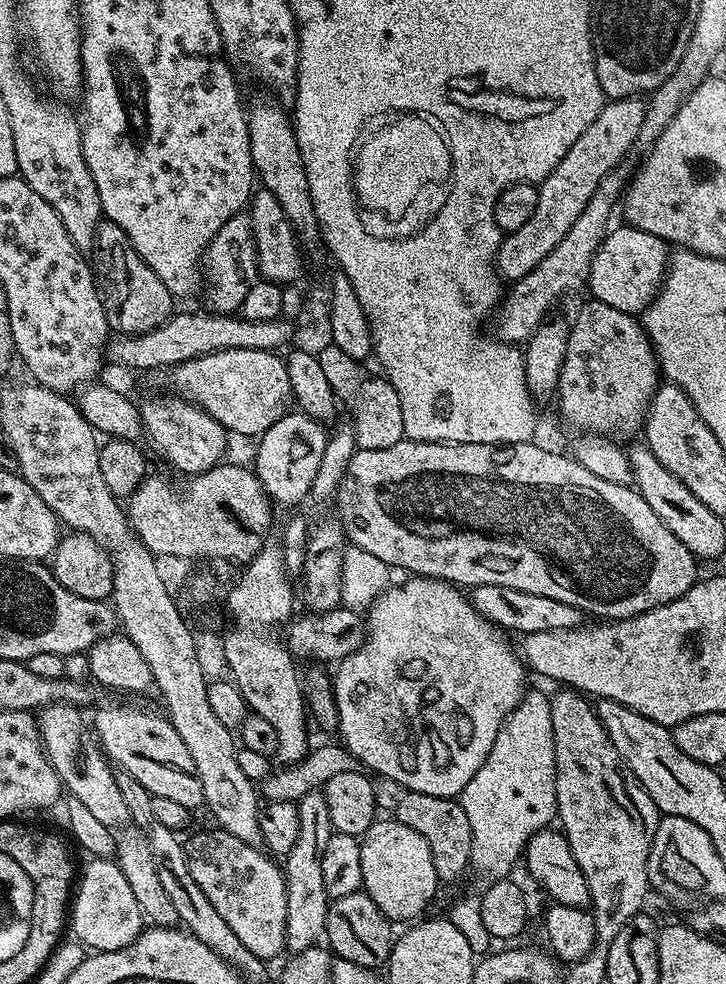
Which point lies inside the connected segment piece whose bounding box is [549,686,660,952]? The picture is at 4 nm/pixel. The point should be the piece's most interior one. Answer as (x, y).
(609, 821)

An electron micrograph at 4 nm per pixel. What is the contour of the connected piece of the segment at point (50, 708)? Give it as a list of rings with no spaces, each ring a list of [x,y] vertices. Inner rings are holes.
[[[48,704],[39,709],[38,727],[44,755],[57,772],[67,795],[78,798],[102,825],[111,830],[119,830],[118,828],[124,823],[127,825],[130,819],[125,799],[118,790],[117,773],[104,752],[95,743],[92,745],[88,741],[80,712],[81,709],[74,704]]]

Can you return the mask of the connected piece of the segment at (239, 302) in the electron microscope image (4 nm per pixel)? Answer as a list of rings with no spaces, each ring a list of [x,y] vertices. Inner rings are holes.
[[[234,215],[218,230],[218,234],[204,250],[202,276],[203,279],[204,276],[208,279],[207,307],[213,312],[239,313],[257,272],[256,245],[252,243],[252,221],[247,215]]]

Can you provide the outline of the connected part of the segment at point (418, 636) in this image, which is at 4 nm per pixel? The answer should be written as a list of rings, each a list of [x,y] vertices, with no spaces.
[[[412,576],[405,584],[389,587],[372,601],[366,612],[366,628],[368,624],[368,641],[357,647],[339,661],[340,669],[334,672],[334,691],[336,693],[336,708],[338,719],[338,733],[342,744],[348,752],[365,769],[373,773],[381,772],[381,777],[400,783],[411,792],[434,794],[435,796],[459,797],[463,792],[466,782],[474,778],[478,766],[486,762],[486,754],[494,746],[494,738],[498,738],[498,730],[504,725],[508,716],[520,705],[526,693],[524,686],[524,672],[526,664],[523,659],[512,649],[512,644],[507,640],[505,633],[496,624],[483,616],[476,605],[467,595],[464,596],[457,585],[436,579],[433,576]]]

